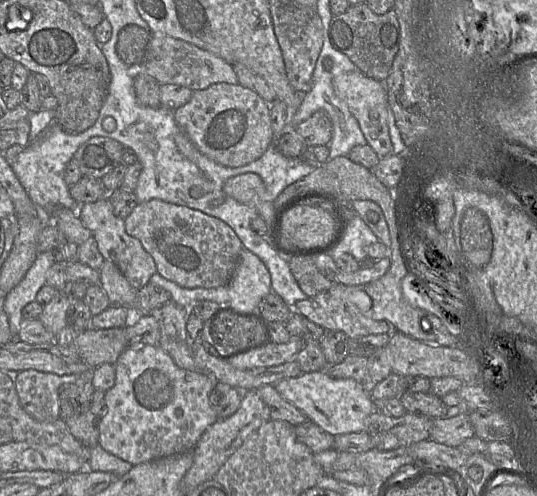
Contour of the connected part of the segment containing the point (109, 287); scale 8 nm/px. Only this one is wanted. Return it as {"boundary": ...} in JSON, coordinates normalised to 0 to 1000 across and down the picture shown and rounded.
{"boundary":[[[194,524],[184,550],[186,577],[199,593],[205,615],[244,617],[257,585],[242,575],[222,540],[207,526]]]}

